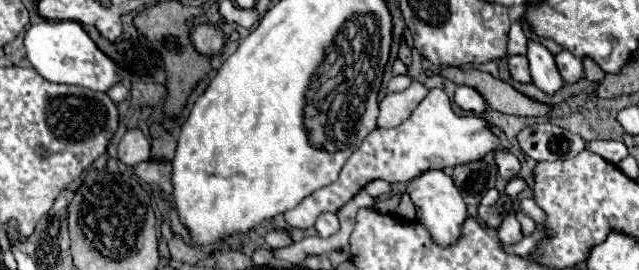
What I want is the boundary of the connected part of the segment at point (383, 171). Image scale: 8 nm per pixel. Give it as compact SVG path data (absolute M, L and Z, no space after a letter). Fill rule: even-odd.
M433 88L401 126L389 130L375 128L345 162L339 178L333 184L303 198L293 210L285 212L285 222L291 228L301 228L301 230L311 228L319 218L319 214L337 212L371 180L381 178L389 184L409 182L417 178L419 170L451 168L451 160L459 160L457 156L467 156L467 150L487 150L485 144L497 144L497 138L495 134L491 134L489 124L473 114L457 116L451 110L451 102L447 94L439 88Z

